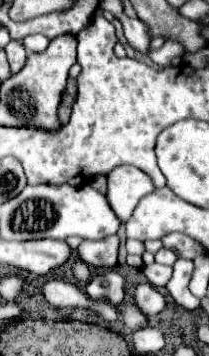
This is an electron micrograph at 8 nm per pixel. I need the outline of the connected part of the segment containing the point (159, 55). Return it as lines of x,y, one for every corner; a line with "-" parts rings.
165,43
161,49
153,51
153,53
149,55
149,59
151,59
155,65
166,68
171,65
171,60
175,56
183,56
183,49
179,49
179,45
175,45
175,43

